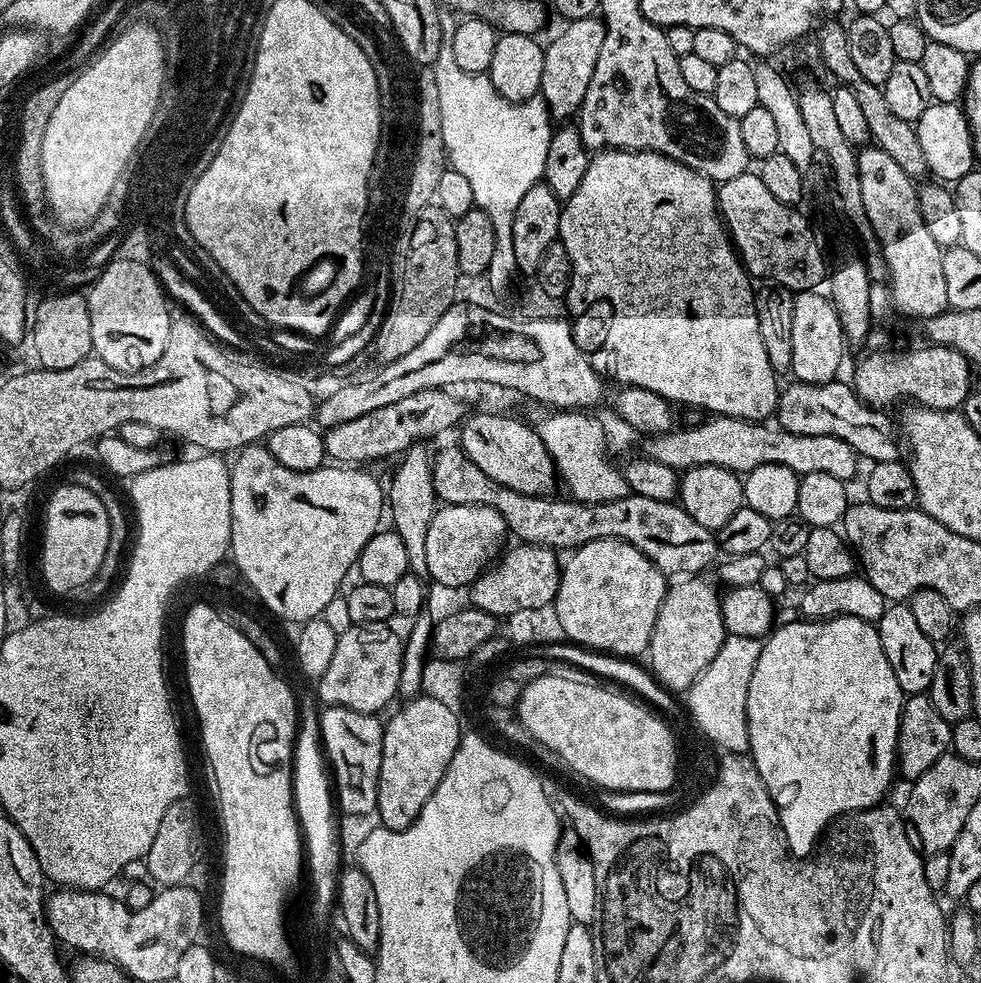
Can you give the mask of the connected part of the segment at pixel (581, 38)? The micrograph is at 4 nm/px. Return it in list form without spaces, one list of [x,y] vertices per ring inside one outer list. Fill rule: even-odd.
[[[599,15],[569,20],[563,25],[565,28],[553,38],[547,41],[544,49],[544,61],[542,62],[542,82],[538,93],[544,105],[548,108],[548,114],[553,121],[568,122],[579,113],[582,106],[582,98],[586,98],[586,86],[590,86],[590,78],[594,78],[594,65],[598,62],[598,53],[602,51],[602,38],[606,38],[604,21]]]

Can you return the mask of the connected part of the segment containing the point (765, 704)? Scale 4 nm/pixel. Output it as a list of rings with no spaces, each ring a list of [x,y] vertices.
[[[834,616],[819,622],[800,623],[804,624],[782,625],[781,623],[763,641],[758,666],[754,666],[754,674],[750,678],[750,686],[746,694],[748,752],[752,761],[758,766],[758,774],[762,774],[762,782],[776,807],[776,813],[780,819],[780,831],[784,833],[787,851],[796,858],[807,856],[810,850],[815,849],[824,829],[837,816],[842,816],[846,812],[857,812],[859,808],[875,808],[887,797],[884,795],[892,784],[892,772],[894,776],[897,771],[896,743],[900,729],[900,715],[906,699],[906,693],[898,686],[898,678],[894,678],[894,670],[890,670],[890,662],[886,662],[886,654],[882,650],[882,642],[880,635],[876,633],[875,623],[859,620],[853,616]]]

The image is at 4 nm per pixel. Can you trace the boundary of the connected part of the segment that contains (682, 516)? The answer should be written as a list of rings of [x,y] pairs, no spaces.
[[[459,446],[444,448],[438,454],[436,452],[432,472],[433,488],[441,501],[445,500],[449,506],[490,506],[490,510],[498,510],[504,519],[505,529],[511,535],[513,532],[517,536],[515,539],[525,544],[540,544],[553,550],[575,550],[595,540],[621,540],[642,550],[652,565],[668,578],[700,574],[705,571],[703,568],[717,563],[717,533],[694,522],[694,518],[690,518],[679,503],[670,500],[630,494],[626,498],[585,502],[518,494],[518,490],[510,490],[510,486],[502,486],[502,482],[494,482],[494,478],[482,474],[482,470],[470,462]]]

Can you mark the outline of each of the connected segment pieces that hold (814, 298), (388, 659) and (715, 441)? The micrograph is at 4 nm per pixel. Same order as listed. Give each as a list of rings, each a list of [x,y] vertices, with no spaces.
[[[813,290],[810,292],[798,292],[792,297],[794,302],[794,319],[790,322],[790,342],[794,346],[794,362],[792,363],[791,375],[802,384],[829,384],[831,380],[841,375],[840,367],[844,364],[844,331],[842,322],[836,313],[831,299],[823,296],[823,291]]]
[[[388,622],[353,623],[339,633],[338,646],[334,646],[334,659],[326,674],[318,678],[317,684],[320,685],[314,688],[321,705],[380,714],[392,699],[397,699],[404,640],[392,626]]]
[[[719,414],[708,418],[705,424],[697,428],[679,428],[651,437],[643,455],[677,470],[722,466],[737,474],[747,474],[763,464],[773,464],[786,466],[800,476],[825,472],[845,482],[851,481],[858,463],[856,451],[842,442],[842,438],[830,438],[830,434],[790,434],[784,428],[768,422],[739,420]]]

